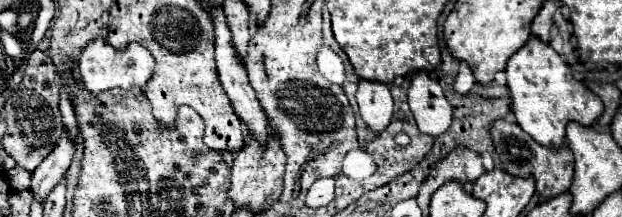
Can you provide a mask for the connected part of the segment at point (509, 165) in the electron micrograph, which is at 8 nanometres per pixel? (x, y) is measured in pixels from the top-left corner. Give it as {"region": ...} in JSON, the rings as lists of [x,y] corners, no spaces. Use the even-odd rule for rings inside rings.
{"region":[[[496,121],[492,127],[492,141],[496,147],[496,153],[504,165],[504,169],[514,177],[534,177],[536,179],[536,191],[542,199],[552,199],[568,191],[574,175],[574,155],[568,147],[560,151],[552,151],[546,147],[540,147],[532,137],[528,137],[520,125],[508,123],[508,121]]]}

